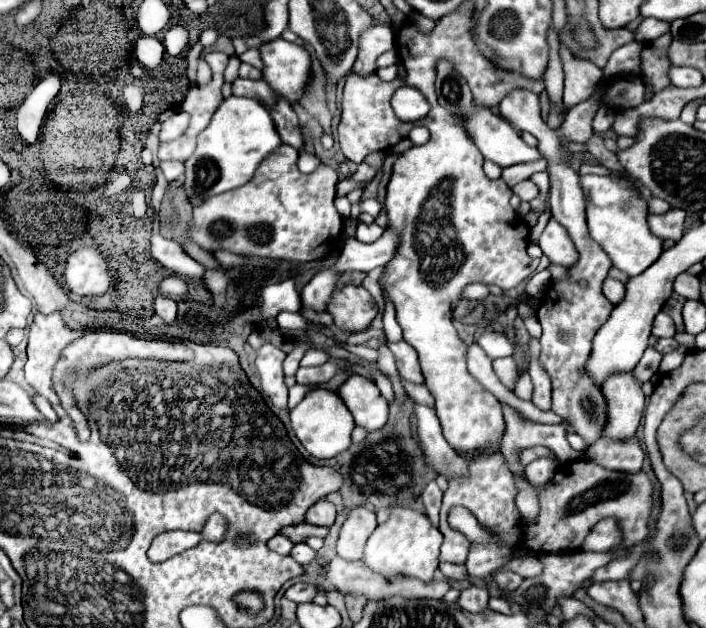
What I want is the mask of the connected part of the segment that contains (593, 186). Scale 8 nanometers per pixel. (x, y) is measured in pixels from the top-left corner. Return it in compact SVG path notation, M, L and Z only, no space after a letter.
M585 175L581 177L581 185L587 197L587 223L591 237L601 243L613 259L613 265L629 277L651 267L663 253L663 239L653 235L647 225L647 201L643 195L635 191L629 179L613 175Z

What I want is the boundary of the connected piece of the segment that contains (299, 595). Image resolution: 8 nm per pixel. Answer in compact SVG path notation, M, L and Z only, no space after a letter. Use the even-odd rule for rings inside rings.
M295 583L285 591L285 597L295 603L313 601L315 595L317 595L317 589L315 589L315 585L309 585L309 583Z

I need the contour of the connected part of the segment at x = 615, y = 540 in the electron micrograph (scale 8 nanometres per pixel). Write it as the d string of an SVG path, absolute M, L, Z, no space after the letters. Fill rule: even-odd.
M603 519L599 521L589 537L585 539L585 551L609 551L611 547L621 543L621 531L617 521L613 519Z

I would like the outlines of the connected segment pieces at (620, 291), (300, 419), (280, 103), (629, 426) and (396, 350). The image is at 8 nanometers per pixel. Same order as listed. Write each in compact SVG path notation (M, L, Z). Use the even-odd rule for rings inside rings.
M607 277L607 279L605 279L605 285L603 285L603 295L605 295L613 305L617 305L617 303L621 303L623 297L625 297L625 285L619 283L617 279Z
M313 389L307 393L307 397L289 411L291 426L301 445L317 459L329 459L351 445L351 431L355 427L351 411L345 407L341 397L327 389Z
M235 79L231 83L231 91L233 91L233 95L255 97L263 105L267 105L269 111L273 113L275 129L285 145L291 145L295 149L299 149L303 145L303 129L299 127L299 121L297 121L297 115L295 115L291 103L283 95L273 91L267 81L263 81L263 79L259 79L259 81Z
M633 371L613 373L605 379L603 393L609 401L609 425L605 425L605 437L625 439L635 435L645 409L641 387L643 383L633 377Z
M403 339L397 341L397 343L387 343L389 351L393 353L395 361L397 361L397 371L401 377L405 377L407 381L413 381L413 383L423 383L423 377L421 377L421 367L419 367L419 361L417 361L417 353L411 345L407 345Z

